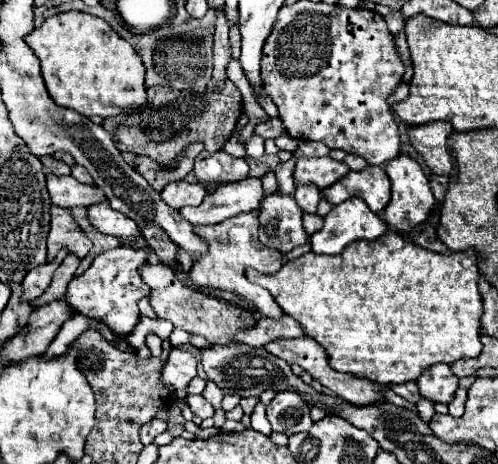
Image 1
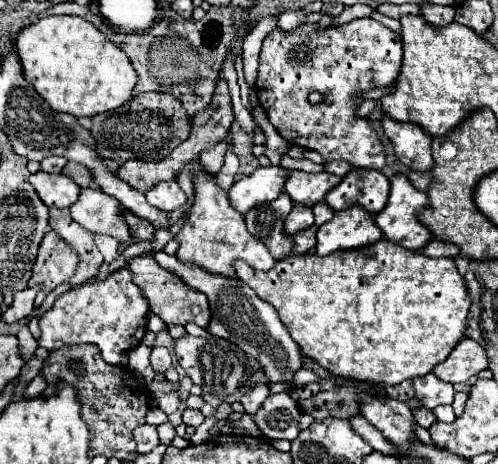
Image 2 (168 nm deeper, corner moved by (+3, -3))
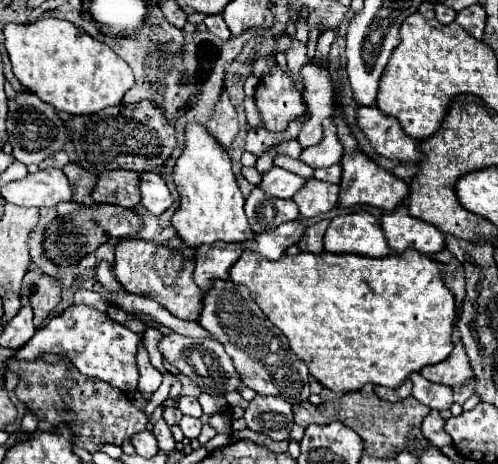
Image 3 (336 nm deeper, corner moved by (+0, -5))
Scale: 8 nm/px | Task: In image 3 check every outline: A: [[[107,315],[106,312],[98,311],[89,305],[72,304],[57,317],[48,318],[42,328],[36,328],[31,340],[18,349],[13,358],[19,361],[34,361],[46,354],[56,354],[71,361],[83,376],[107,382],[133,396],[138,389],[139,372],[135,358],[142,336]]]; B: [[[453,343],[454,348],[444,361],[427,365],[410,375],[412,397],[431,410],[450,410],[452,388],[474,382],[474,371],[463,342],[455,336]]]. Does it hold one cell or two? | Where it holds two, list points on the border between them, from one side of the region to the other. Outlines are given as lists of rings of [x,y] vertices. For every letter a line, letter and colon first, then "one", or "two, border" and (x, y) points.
A: one
B: two, border (417, 372), (420, 372), (428, 380), (446, 384), (451, 388)

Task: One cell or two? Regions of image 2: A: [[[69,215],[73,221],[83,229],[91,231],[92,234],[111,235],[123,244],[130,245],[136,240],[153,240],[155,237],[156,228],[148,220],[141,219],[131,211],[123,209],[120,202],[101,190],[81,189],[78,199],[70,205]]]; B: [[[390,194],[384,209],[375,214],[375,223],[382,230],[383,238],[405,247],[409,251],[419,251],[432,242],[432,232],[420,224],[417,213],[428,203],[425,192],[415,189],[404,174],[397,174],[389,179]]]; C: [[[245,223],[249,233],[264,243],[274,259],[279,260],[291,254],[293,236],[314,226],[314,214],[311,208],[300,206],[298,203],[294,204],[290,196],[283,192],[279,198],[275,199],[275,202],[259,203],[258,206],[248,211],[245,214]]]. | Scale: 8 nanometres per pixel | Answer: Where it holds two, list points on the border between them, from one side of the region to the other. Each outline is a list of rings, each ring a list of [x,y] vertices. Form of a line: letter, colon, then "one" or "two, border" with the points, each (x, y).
A: two, border (123, 209), (120, 212), (121, 215), (134, 240)
B: one
C: two, border (295, 204), (283, 219), (283, 231), (292, 236)

